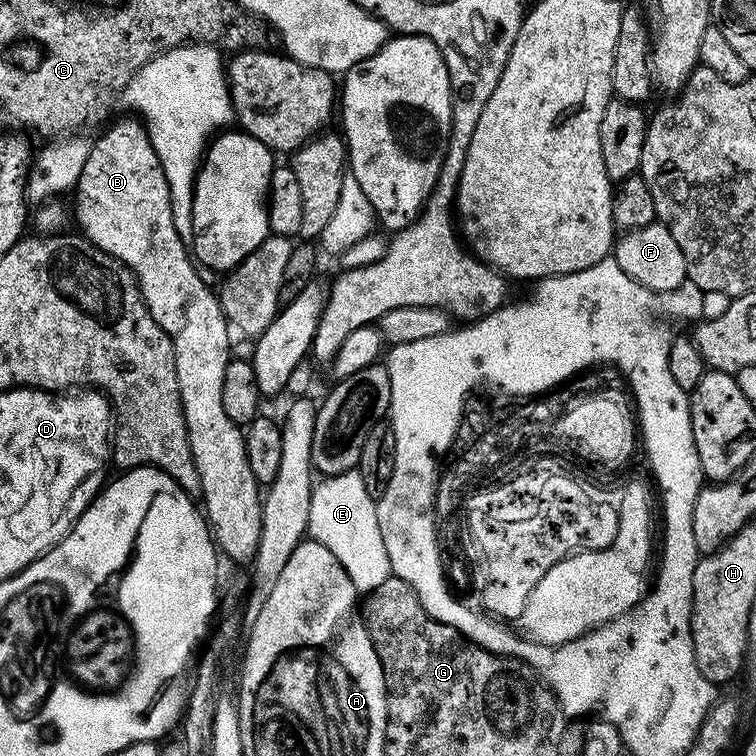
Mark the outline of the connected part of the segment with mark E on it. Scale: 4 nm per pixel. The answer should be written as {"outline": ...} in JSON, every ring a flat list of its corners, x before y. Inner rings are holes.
{"outline":[[358,470,325,476,313,487,307,535,326,546,326,550,342,562,357,593,373,592,392,575,390,554,386,554,382,530,378,530,376,500,366,490,366,482,362,482,362,474]]}

